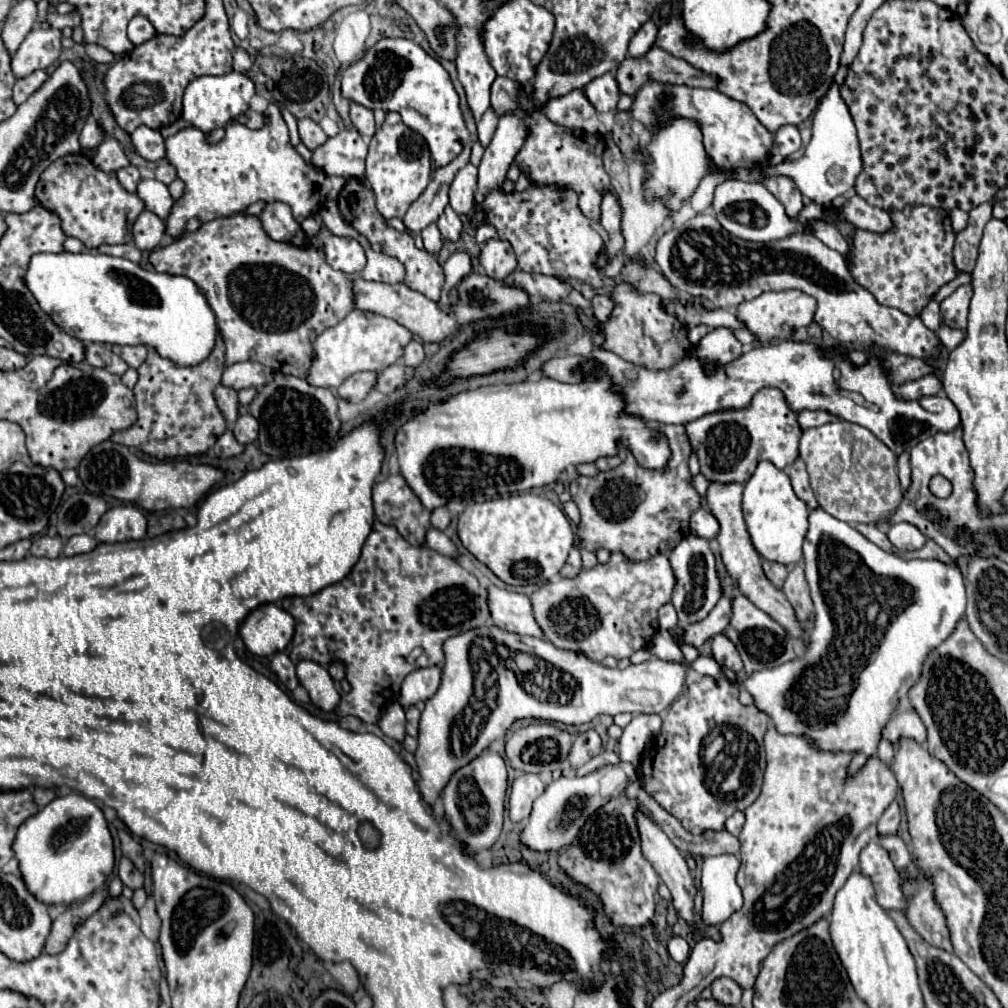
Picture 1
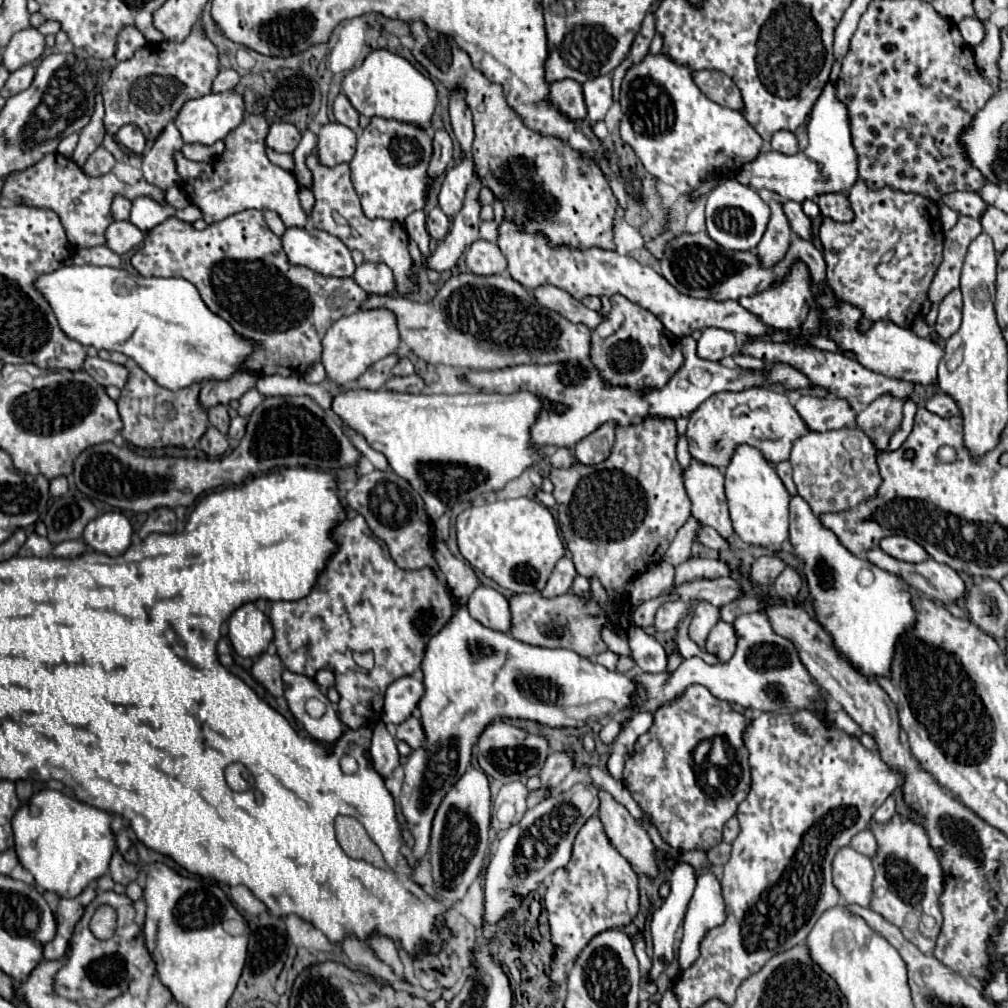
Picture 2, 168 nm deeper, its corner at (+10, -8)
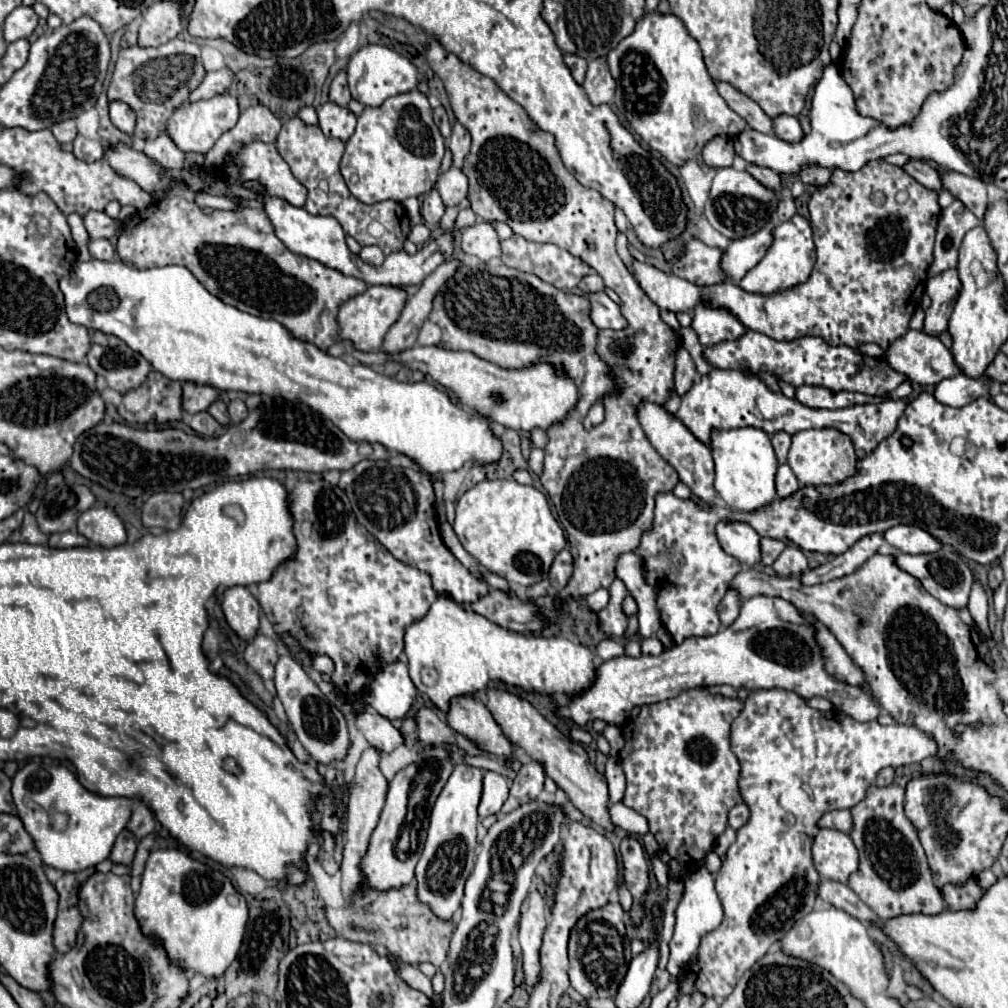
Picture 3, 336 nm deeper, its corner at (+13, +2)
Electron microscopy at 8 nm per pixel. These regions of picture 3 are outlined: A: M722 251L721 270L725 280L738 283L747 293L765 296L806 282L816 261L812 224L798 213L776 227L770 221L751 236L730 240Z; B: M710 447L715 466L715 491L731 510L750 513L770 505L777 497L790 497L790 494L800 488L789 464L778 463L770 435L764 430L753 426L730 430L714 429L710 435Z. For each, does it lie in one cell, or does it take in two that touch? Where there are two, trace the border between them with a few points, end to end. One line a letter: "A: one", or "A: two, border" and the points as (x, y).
A: two, border (774, 227), (771, 233), (772, 242), (766, 252), (742, 276), (738, 283)
B: two, border (780, 464), (774, 474), (774, 488), (778, 496)

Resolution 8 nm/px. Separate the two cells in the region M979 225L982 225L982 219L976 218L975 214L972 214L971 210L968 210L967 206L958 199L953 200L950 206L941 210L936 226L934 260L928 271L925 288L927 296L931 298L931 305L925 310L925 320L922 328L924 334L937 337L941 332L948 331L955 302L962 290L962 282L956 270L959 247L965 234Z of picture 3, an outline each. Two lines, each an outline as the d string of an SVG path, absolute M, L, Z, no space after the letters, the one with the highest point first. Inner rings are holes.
M958 199L953 200L947 208L943 208L936 226L934 260L928 276L935 277L945 270L956 269L963 237L979 225L982 225L982 219L976 218Z
M948 269L935 277L928 276L925 292L931 298L931 305L925 310L922 331L937 337L948 331L949 320L957 297L962 290L962 282L956 269Z

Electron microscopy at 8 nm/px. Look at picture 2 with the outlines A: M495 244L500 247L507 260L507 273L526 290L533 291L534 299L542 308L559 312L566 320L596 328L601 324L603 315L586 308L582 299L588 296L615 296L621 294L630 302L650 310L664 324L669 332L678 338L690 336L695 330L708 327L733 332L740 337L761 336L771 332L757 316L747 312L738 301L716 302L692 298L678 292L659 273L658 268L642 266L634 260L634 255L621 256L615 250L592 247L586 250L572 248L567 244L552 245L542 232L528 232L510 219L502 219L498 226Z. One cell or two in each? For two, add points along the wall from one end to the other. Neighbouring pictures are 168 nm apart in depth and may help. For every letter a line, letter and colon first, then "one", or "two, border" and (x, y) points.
A: two, border (532, 290), (538, 285), (555, 285), (580, 300)

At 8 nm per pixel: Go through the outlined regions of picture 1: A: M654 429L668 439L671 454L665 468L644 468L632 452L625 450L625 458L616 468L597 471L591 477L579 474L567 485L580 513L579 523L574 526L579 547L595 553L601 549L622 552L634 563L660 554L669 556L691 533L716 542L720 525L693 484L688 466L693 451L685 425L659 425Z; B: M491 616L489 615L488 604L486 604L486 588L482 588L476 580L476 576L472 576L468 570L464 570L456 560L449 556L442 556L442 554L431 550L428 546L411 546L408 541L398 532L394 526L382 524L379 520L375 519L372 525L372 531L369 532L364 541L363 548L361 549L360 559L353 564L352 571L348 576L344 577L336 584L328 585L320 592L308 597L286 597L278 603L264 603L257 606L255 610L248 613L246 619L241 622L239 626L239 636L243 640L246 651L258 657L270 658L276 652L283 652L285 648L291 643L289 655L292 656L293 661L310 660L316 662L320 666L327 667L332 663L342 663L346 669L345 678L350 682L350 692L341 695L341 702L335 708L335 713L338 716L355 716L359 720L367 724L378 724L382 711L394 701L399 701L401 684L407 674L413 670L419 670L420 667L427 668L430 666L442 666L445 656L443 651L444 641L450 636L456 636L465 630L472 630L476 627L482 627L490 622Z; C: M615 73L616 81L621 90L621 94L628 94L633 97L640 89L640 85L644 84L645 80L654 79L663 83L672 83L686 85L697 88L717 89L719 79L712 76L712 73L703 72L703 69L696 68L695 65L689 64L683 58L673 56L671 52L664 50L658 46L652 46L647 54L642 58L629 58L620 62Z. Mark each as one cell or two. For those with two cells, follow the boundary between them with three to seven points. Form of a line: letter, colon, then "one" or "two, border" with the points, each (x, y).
A: two, border (703, 506), (699, 507), (689, 518), (691, 532)
B: two, border (279, 603), (294, 622), (291, 642)
C: one

